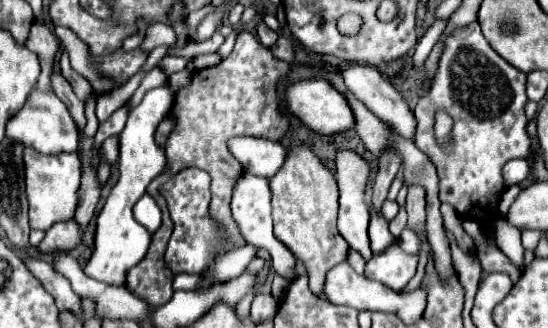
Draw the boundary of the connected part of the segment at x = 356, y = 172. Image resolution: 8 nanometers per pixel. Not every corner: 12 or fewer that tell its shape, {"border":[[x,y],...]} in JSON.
{"border":[[356,151],[336,153],[338,231],[366,261],[370,165]]}

